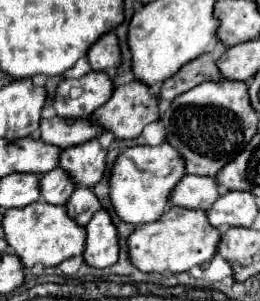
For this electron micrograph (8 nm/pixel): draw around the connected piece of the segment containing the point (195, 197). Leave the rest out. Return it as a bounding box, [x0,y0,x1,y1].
[170,175,218,211]

